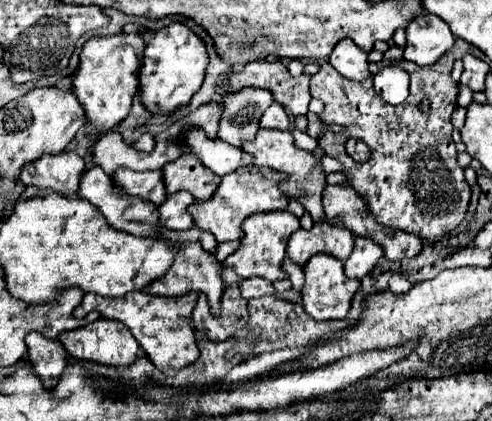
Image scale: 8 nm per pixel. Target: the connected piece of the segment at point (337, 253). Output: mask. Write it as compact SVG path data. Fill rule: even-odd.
M315 221L313 229L299 229L291 235L287 243L287 257L293 259L299 267L317 253L329 253L341 261L353 251L353 235L349 229L337 227L327 221Z

